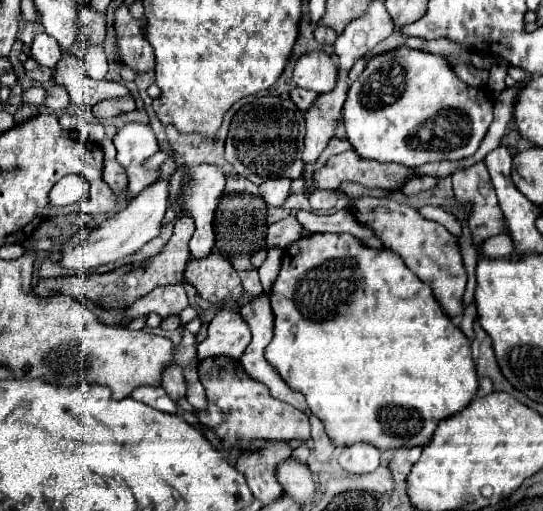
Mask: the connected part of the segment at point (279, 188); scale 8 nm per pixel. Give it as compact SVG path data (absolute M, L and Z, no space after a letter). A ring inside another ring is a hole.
M269 179L265 183L259 185L259 193L261 197L267 201L267 205L271 207L281 207L287 201L291 189L291 181L289 179Z

